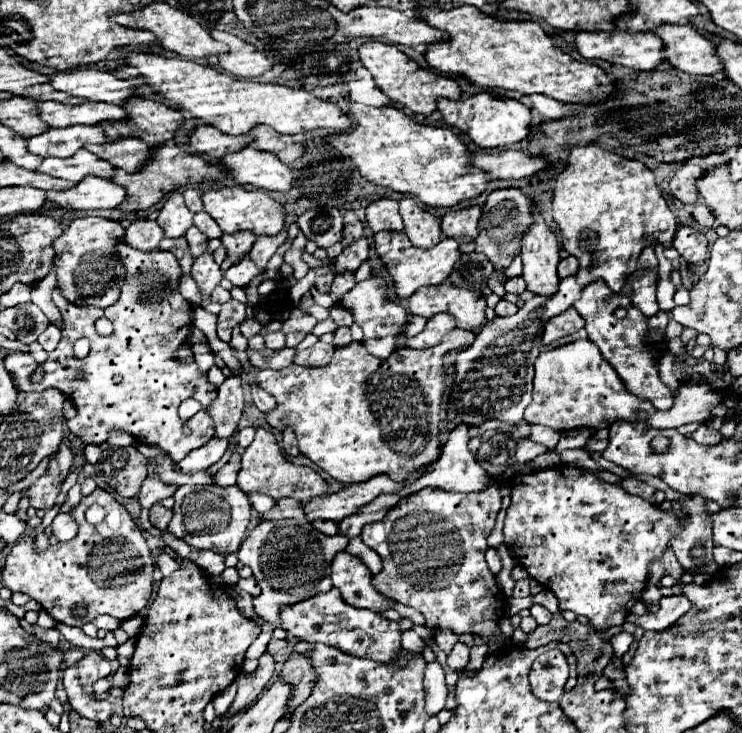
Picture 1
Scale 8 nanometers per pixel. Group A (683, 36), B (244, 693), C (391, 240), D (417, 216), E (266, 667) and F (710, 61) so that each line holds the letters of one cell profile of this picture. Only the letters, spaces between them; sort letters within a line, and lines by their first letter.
A F
B E
C
D

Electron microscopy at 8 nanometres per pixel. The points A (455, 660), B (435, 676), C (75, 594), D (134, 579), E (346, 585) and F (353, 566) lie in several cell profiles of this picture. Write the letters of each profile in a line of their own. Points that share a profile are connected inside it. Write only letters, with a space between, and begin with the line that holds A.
A
B
C D
E F

